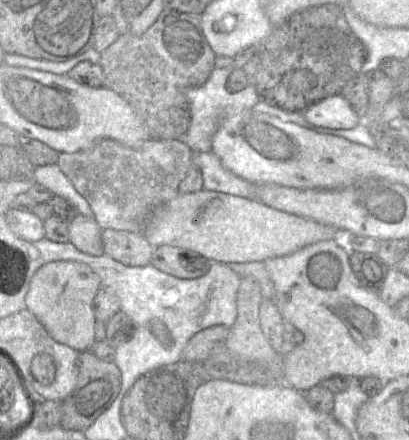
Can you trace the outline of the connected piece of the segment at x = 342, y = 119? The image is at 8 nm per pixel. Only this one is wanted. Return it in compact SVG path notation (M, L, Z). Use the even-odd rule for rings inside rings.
M341 94L319 101L301 113L312 125L329 129L353 129L361 122L360 117Z

